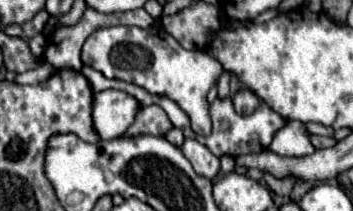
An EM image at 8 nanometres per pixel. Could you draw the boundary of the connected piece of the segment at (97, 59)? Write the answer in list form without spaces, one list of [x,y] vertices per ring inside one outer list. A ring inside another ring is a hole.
[[[160,26],[152,28],[98,28],[88,36],[82,48],[82,62],[100,70],[106,78],[118,78],[124,82],[134,82],[144,86],[152,94],[162,94],[180,104],[180,108],[190,116],[192,130],[200,136],[208,136],[212,122],[208,116],[206,94],[218,84],[222,66],[208,52],[188,52],[176,44],[172,36]]]

